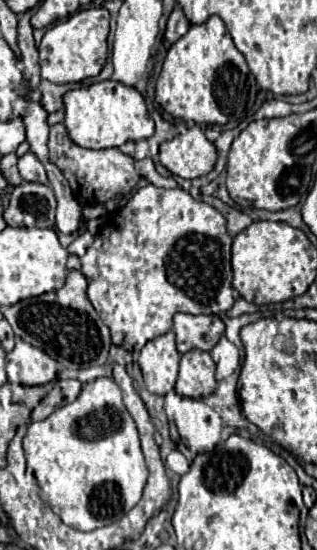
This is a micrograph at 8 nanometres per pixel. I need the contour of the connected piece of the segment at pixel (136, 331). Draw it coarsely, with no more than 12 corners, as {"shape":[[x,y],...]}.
{"shape":[[138,189],[85,255],[112,343],[234,305],[226,219]]}

